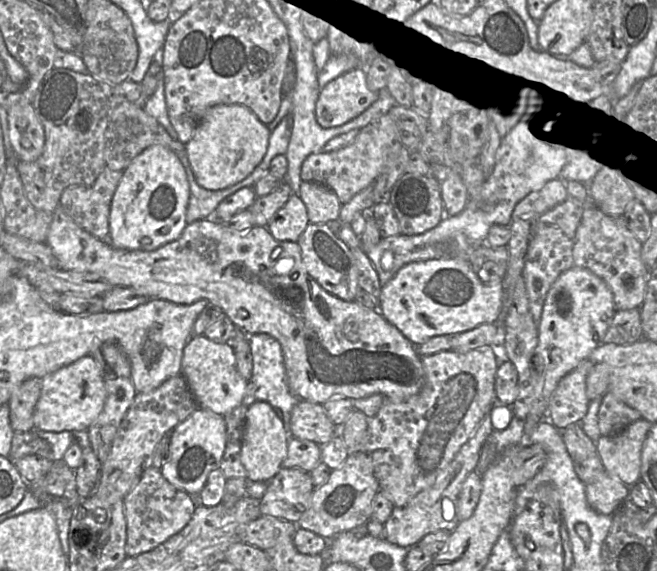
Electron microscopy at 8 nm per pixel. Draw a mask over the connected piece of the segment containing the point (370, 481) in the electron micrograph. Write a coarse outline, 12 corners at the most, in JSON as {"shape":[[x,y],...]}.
{"shape":[[351,451],[296,525],[331,540],[366,524],[380,484]]}

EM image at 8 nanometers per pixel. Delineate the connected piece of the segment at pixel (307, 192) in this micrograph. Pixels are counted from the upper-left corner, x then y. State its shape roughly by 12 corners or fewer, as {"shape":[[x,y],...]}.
{"shape":[[302,180],[298,196],[310,223],[339,220],[342,203],[329,187]]}

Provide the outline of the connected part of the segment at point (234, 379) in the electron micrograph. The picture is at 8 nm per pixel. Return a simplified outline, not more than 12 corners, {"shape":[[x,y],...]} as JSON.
{"shape":[[192,335],[181,375],[199,408],[224,415],[249,383],[233,348]]}

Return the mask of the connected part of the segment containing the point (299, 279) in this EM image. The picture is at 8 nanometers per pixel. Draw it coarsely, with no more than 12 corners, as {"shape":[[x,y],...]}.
{"shape":[[61,206],[65,271],[205,299],[281,345],[299,400],[402,401],[421,357],[379,312],[323,289],[297,242],[196,220],[153,251]]}

